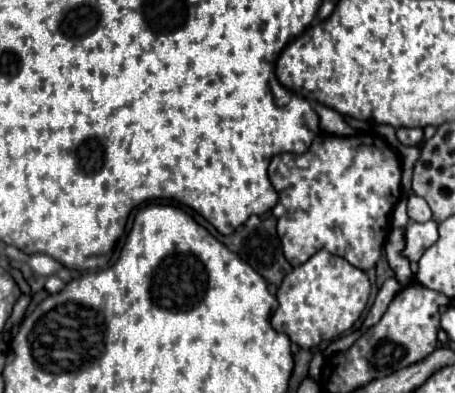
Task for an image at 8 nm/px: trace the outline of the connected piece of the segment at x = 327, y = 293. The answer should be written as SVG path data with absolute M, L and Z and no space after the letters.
M319 250L299 268L293 268L281 282L277 290L277 310L271 316L271 326L277 332L289 336L297 346L311 350L323 340L339 338L343 332L351 330L353 324L361 318L371 284L363 270L351 266L347 260Z

